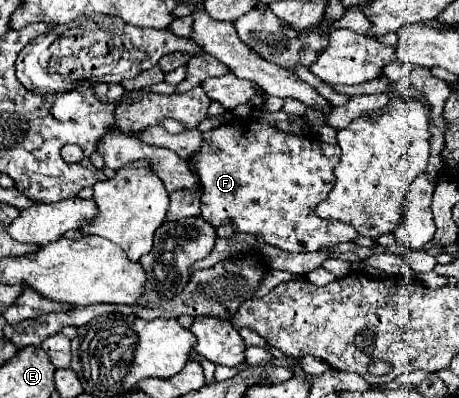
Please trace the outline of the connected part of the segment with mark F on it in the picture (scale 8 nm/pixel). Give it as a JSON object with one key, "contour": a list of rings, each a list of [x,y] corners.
{"contour":[[[253,117],[211,129],[203,133],[201,149],[191,155],[203,185],[201,215],[215,229],[229,223],[235,231],[259,235],[267,245],[287,253],[351,241],[357,237],[351,225],[315,215],[315,207],[334,186],[333,169],[340,156],[340,147],[319,143],[315,133],[285,135]]]}

